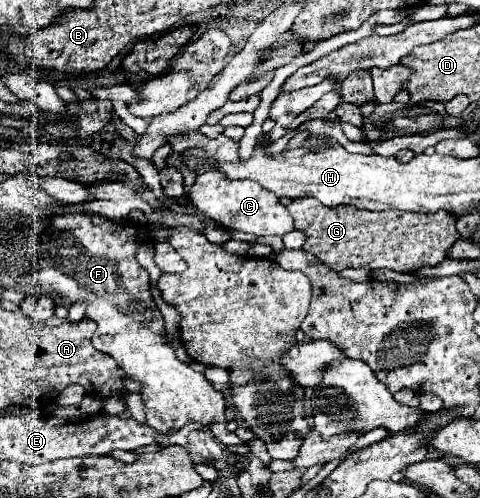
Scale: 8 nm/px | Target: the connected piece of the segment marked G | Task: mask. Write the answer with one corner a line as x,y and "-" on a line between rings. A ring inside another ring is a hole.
309,196
293,200
287,210
295,220
295,230
301,230
307,236
303,250
311,252
337,272
345,268
387,268
395,272
417,272
423,266
437,266
439,262
443,262
449,254
451,244
459,240
459,232
455,228
457,220
449,212
373,212
353,208
353,204
325,208
319,200
313,200

